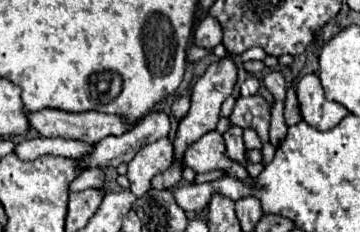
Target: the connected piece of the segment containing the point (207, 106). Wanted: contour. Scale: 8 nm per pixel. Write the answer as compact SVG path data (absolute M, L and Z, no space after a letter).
M228 56L222 58L222 60L218 60L218 62L212 62L206 68L204 76L198 78L198 82L192 88L192 96L190 96L192 106L190 106L188 114L178 122L178 130L176 130L176 136L174 136L174 142L172 142L174 144L174 158L176 160L182 160L184 158L184 152L186 152L186 148L190 144L194 144L206 132L210 132L210 130L216 128L216 124L220 120L220 106L232 94L234 84L236 84L236 78L238 78L238 68L236 68L234 60L228 58Z

